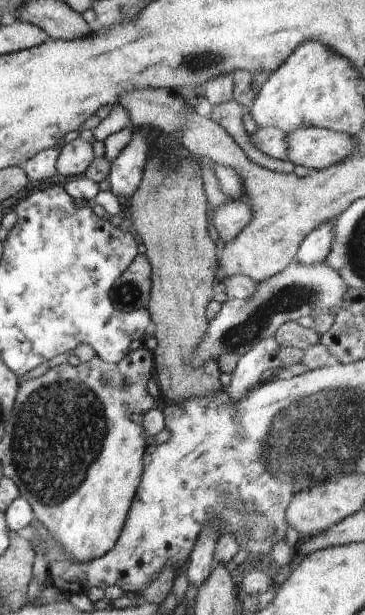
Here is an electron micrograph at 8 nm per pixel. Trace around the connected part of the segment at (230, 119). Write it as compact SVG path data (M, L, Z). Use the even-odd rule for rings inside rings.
M231 99L213 105L209 119L225 128L231 138L243 149L247 158L255 161L259 166L278 173L293 173L295 165L292 162L271 158L254 146L250 135L243 127L243 115L246 111L244 106L241 106L235 99Z

